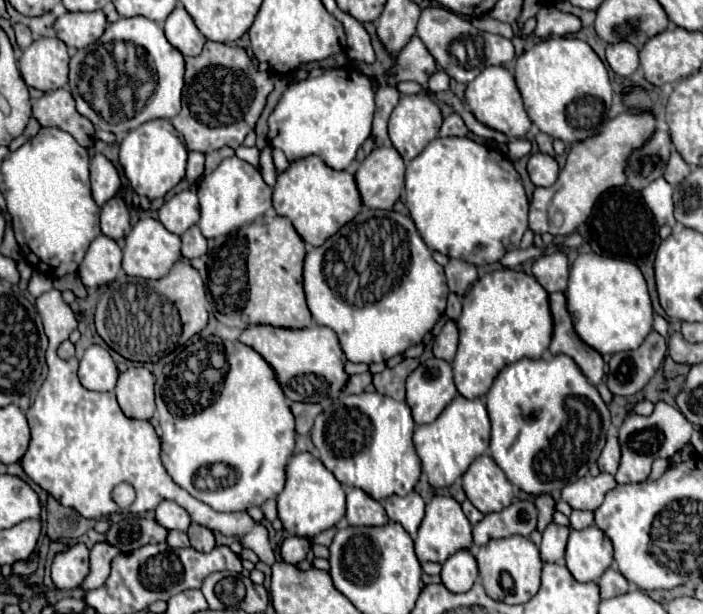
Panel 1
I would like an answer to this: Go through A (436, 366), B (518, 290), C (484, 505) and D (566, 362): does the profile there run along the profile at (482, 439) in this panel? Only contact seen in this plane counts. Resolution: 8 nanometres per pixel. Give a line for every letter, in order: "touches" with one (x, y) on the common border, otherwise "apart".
A: touches (438, 415)
B: touches (468, 397)
C: touches (471, 463)
D: touches (490, 423)

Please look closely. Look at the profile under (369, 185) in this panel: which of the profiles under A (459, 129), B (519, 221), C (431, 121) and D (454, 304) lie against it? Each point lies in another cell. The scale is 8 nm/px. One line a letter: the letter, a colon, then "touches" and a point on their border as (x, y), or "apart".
A: apart
B: touches (404, 180)
C: touches (398, 153)
D: apart

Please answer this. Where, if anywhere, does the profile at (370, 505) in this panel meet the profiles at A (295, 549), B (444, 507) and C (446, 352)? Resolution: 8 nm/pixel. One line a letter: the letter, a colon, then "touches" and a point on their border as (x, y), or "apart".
A: apart
B: apart
C: apart

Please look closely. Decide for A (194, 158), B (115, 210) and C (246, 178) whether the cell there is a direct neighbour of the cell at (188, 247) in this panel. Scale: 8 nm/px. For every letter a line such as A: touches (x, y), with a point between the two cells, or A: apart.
A: apart
B: apart
C: touches (201, 231)

